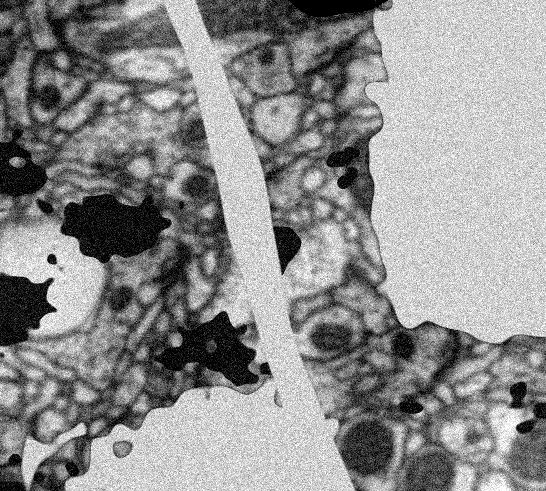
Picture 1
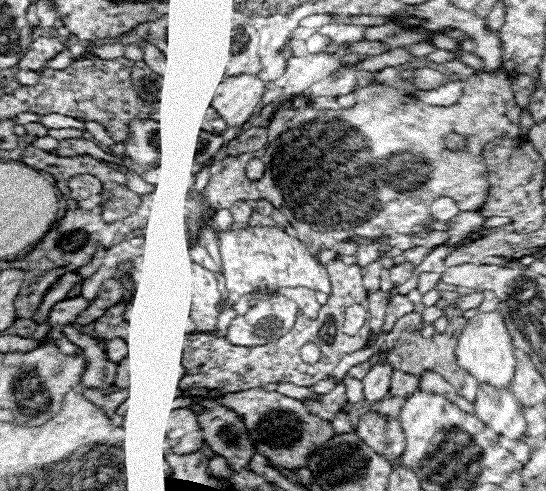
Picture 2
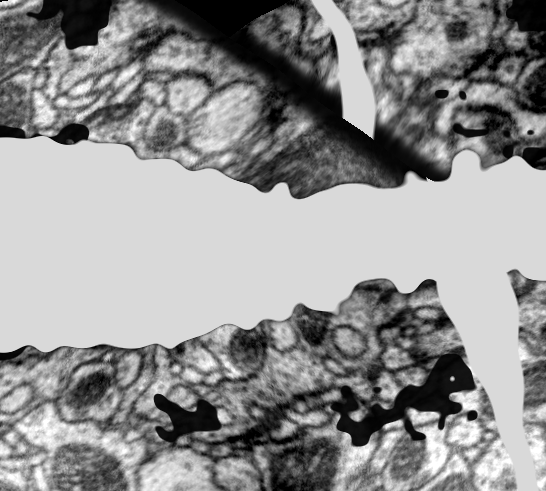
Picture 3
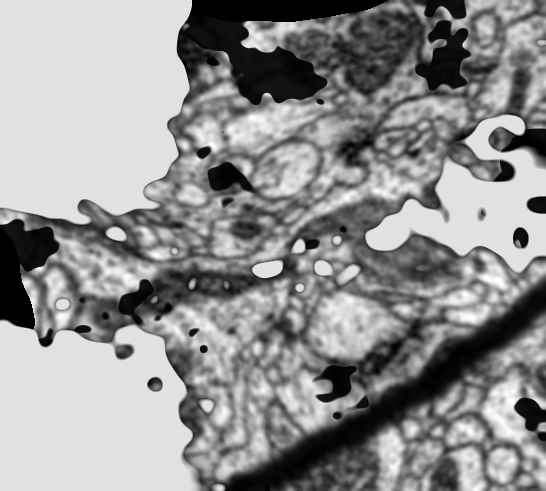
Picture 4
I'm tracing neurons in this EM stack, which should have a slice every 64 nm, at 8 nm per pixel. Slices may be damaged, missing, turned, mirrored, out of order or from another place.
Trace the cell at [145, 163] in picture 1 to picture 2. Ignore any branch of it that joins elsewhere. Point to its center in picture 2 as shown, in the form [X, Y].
[97, 131]

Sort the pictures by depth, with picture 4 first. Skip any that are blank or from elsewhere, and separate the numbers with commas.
4, 3, 2, 1

